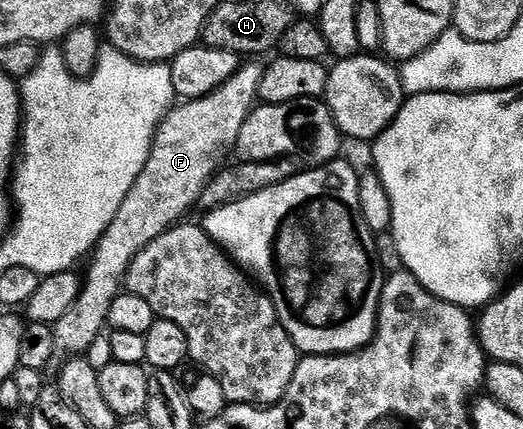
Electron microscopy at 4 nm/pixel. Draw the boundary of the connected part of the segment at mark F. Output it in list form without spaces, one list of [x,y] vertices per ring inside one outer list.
[[[243,63],[237,74],[211,96],[179,103],[158,123],[148,162],[132,190],[128,190],[128,198],[120,202],[116,218],[112,218],[108,230],[104,230],[95,244],[89,257],[90,269],[86,276],[84,272],[82,289],[72,310],[52,325],[59,353],[67,352],[65,355],[70,358],[81,357],[92,342],[103,335],[108,310],[123,291],[126,272],[136,254],[156,242],[160,234],[175,227],[185,217],[182,215],[201,201],[202,192],[209,186],[211,178],[227,163],[226,155],[237,149],[240,126],[244,126],[256,107],[262,68],[254,64],[257,63]]]

